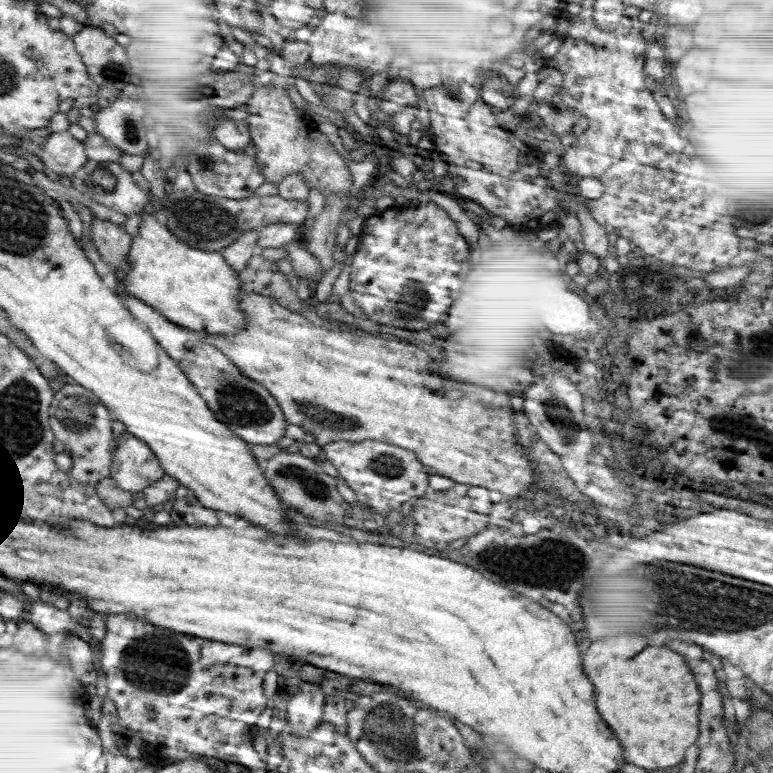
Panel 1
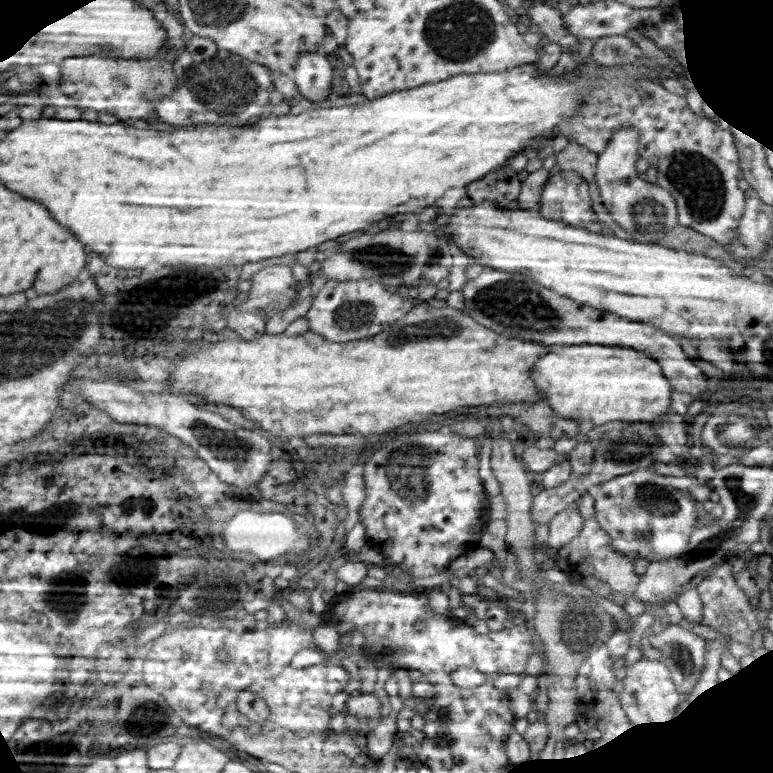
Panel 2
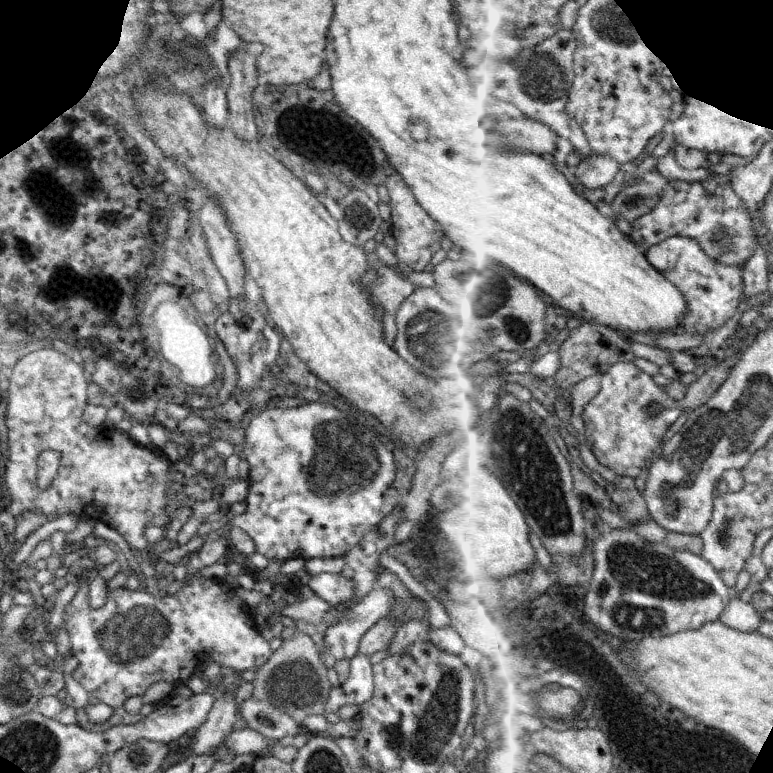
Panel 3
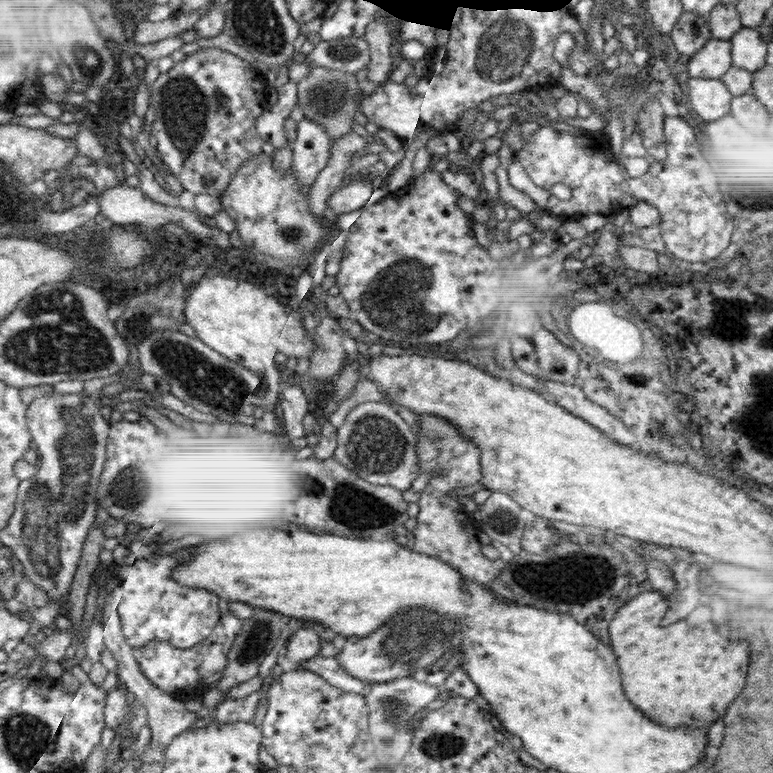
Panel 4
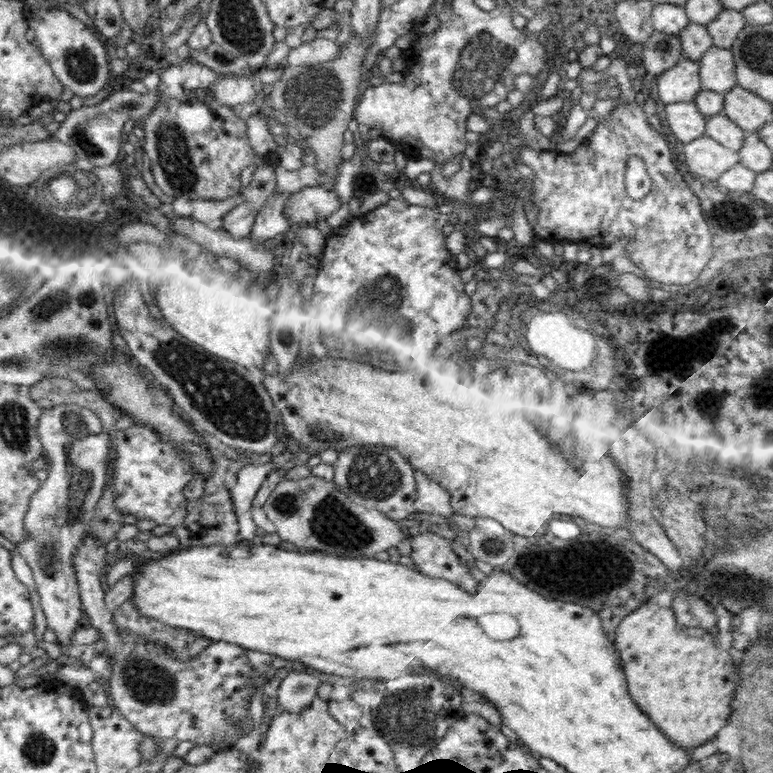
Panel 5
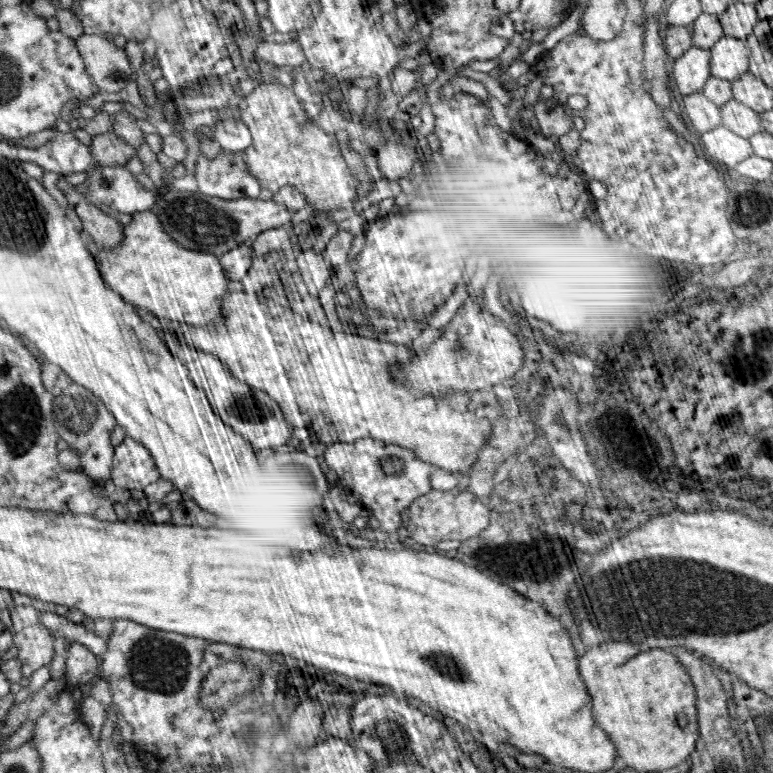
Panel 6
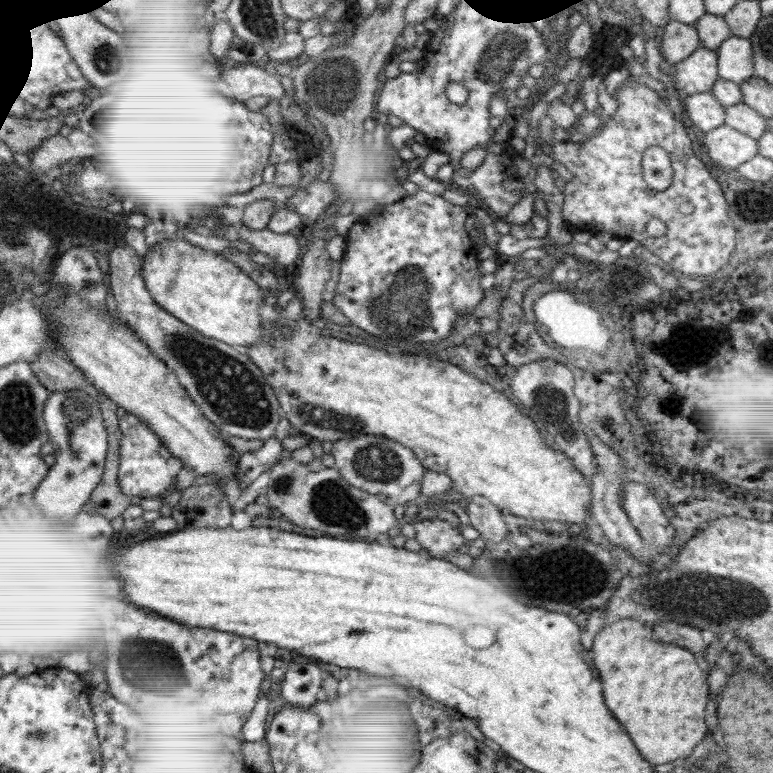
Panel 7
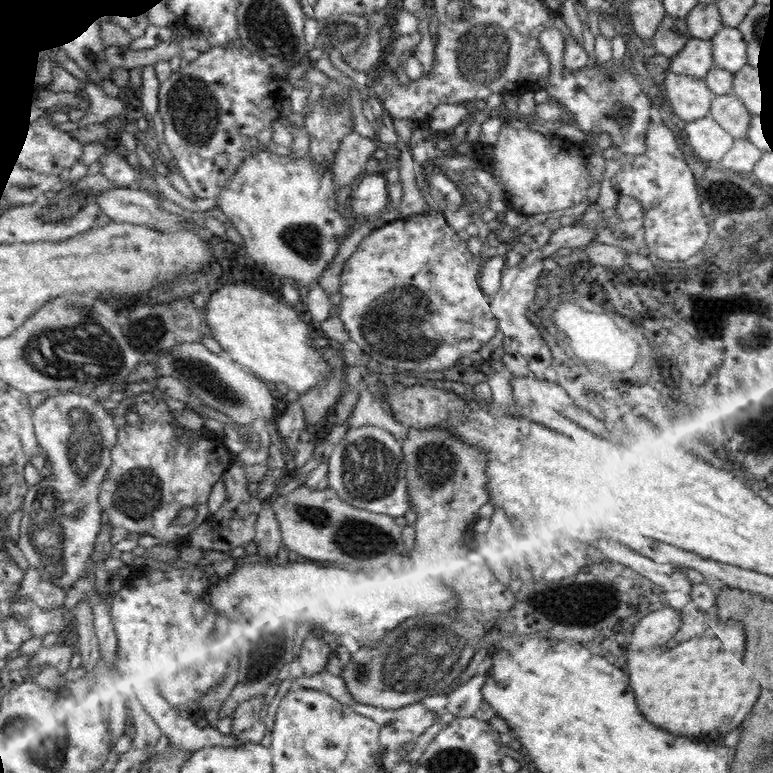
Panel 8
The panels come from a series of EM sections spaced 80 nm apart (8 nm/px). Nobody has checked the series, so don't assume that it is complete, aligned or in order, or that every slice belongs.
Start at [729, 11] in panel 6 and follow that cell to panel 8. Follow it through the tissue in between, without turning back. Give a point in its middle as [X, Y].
[737, 1]

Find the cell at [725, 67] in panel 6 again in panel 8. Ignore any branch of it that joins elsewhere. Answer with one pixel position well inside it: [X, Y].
[730, 51]

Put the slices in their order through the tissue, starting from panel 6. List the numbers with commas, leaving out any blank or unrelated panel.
6, 1, 2, 7, 5, 3, 4, 8

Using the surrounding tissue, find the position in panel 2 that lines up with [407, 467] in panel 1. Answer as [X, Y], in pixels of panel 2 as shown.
[330, 325]

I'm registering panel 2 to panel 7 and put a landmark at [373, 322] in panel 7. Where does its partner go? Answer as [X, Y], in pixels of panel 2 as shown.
[429, 437]

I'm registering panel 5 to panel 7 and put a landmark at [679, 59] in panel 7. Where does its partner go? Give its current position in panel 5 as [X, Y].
[659, 69]

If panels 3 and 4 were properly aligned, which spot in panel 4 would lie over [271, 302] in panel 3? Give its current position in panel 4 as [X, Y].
[538, 404]

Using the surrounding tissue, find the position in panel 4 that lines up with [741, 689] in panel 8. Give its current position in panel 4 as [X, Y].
[732, 667]

